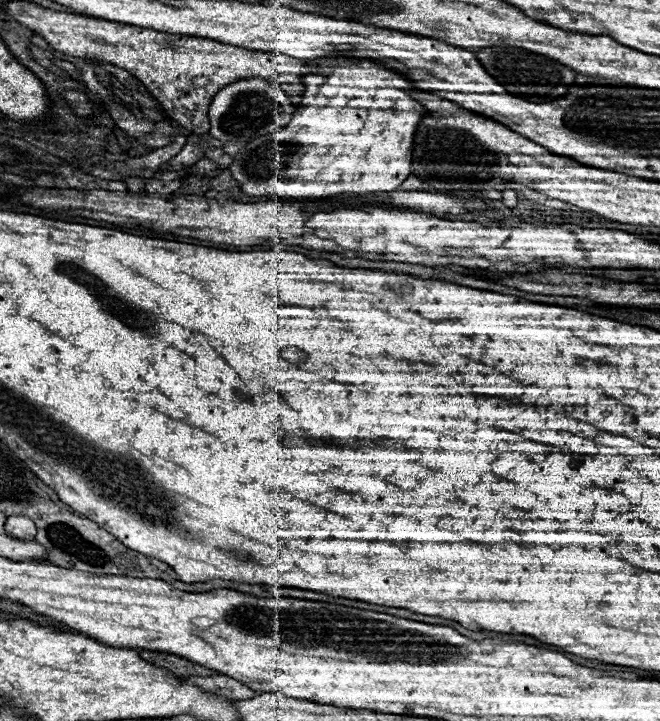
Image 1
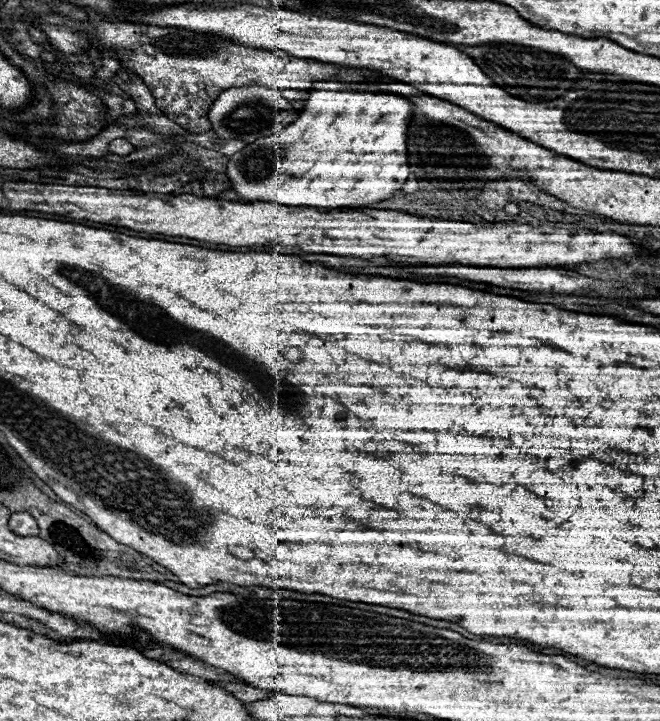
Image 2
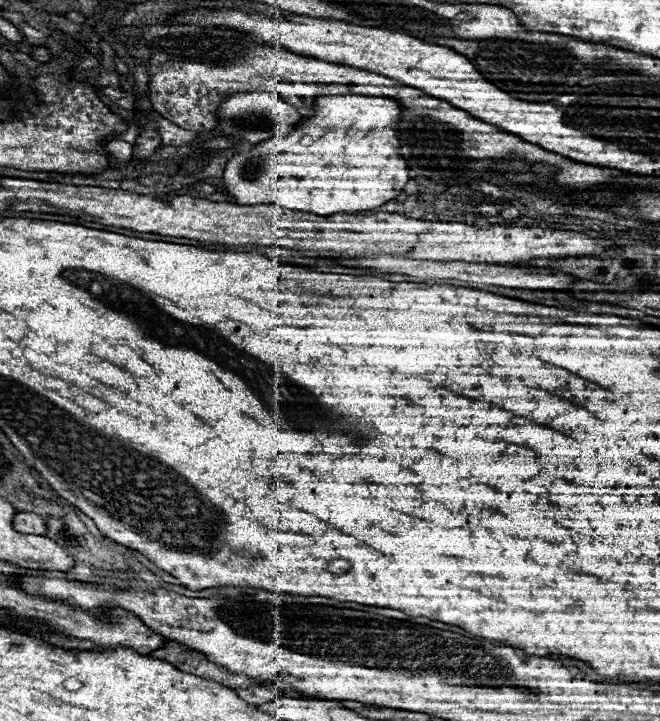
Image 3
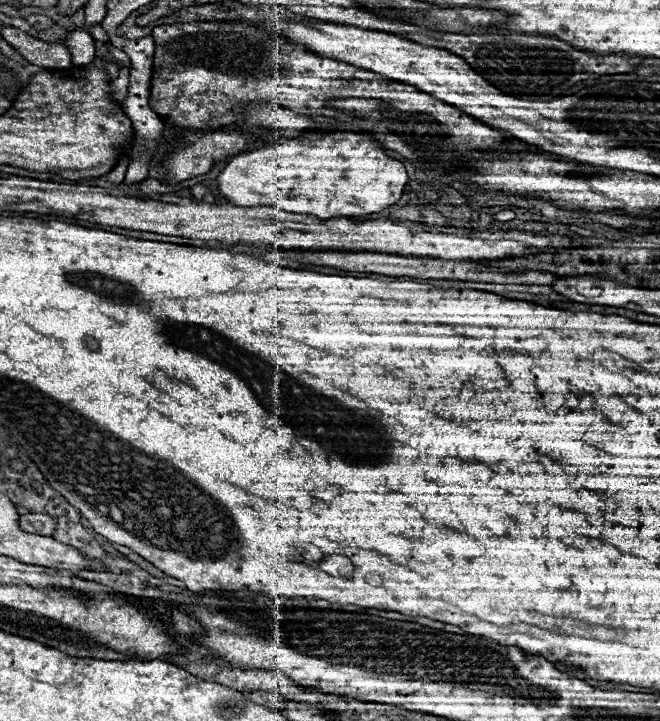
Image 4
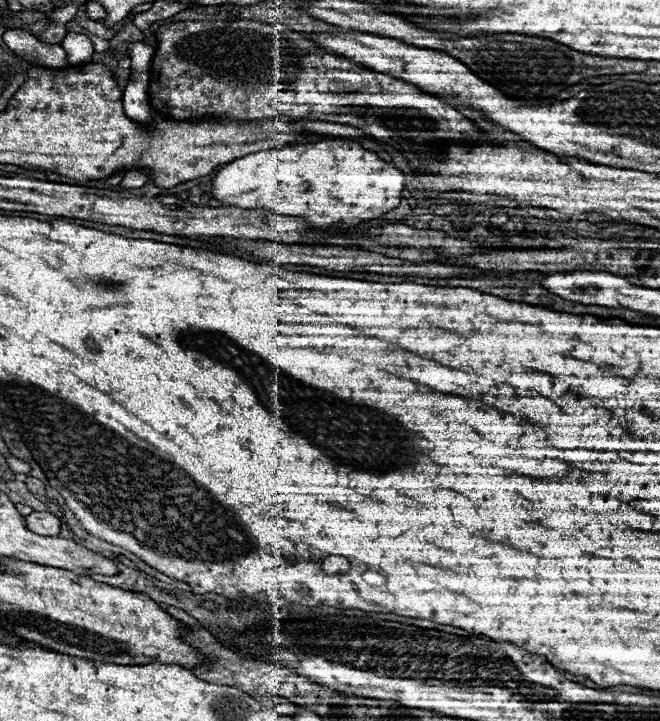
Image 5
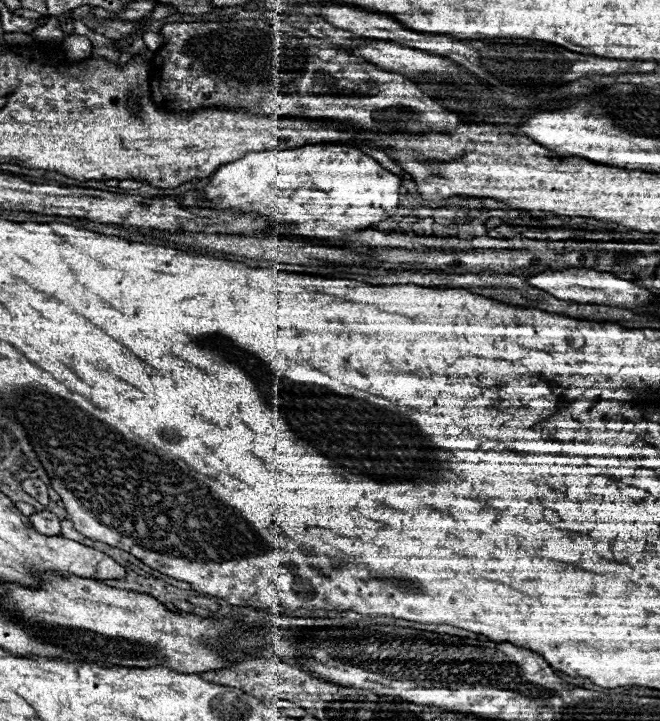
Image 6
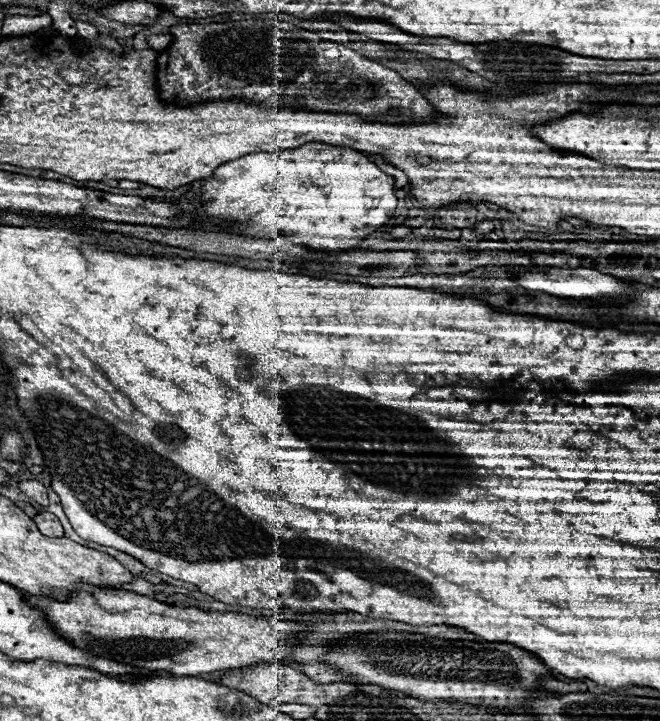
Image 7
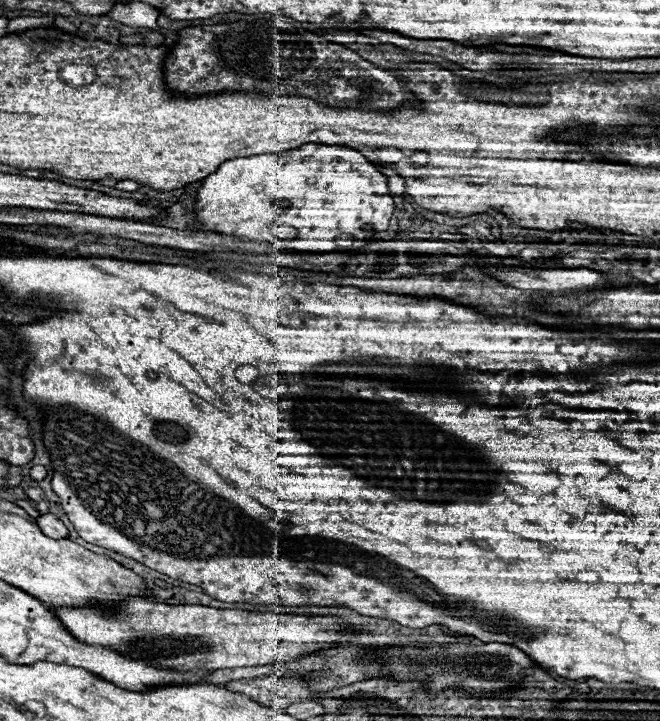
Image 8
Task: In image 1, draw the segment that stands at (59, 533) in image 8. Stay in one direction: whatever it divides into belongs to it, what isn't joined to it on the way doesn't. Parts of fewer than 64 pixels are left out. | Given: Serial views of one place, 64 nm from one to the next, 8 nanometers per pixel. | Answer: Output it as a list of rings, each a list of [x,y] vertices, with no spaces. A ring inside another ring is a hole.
[[[10,516],[6,520],[4,530],[6,530],[8,536],[12,536],[12,538],[24,538],[26,542],[34,540],[34,536],[36,536],[36,526],[26,516]]]

